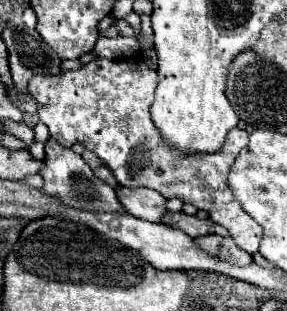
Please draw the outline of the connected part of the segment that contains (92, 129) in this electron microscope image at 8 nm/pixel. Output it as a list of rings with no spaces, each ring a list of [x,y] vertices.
[[[96,58],[80,70],[68,70],[60,76],[36,76],[30,80],[28,90],[38,102],[38,116],[48,126],[50,136],[62,146],[82,142],[92,150],[116,176],[124,188],[152,188],[164,198],[180,198],[194,204],[198,210],[210,214],[210,218],[228,228],[234,242],[254,254],[262,240],[262,226],[250,218],[228,186],[228,172],[234,158],[248,144],[248,132],[234,128],[228,134],[226,144],[216,154],[184,156],[168,148],[150,118],[150,106],[154,102],[154,90],[158,86],[156,70],[140,58],[106,60]]]

